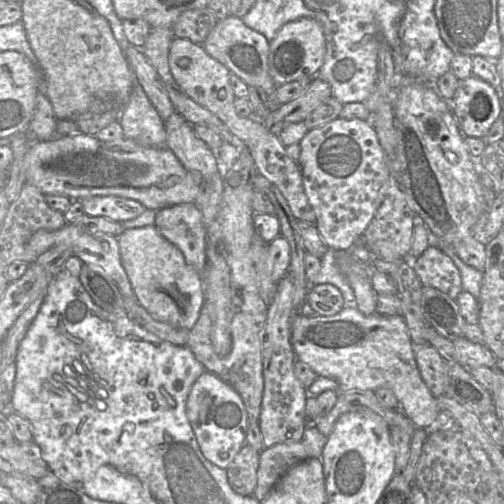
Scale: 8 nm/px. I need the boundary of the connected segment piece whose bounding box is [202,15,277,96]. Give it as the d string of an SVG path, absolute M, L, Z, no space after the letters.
M229 15L218 21L202 47L212 58L226 66L232 74L238 76L249 87L260 87L268 96L275 91L277 85L268 69L270 41L263 34L246 26L242 18Z

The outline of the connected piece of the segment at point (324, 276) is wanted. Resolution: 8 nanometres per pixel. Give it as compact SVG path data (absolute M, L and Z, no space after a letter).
M333 249L326 251L324 256L321 258L319 272L311 284L315 286L321 284L331 284L340 291L344 299L345 306L354 305L354 291L346 277L339 269L337 265L337 252Z

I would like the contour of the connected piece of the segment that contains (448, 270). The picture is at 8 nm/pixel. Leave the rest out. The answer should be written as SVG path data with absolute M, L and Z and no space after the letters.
M428 246L411 264L423 286L436 288L453 299L463 291L458 268L437 246Z

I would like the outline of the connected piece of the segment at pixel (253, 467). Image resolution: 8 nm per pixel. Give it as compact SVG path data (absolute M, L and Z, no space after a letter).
M245 444L226 469L231 488L243 496L253 496L257 484L260 452Z

